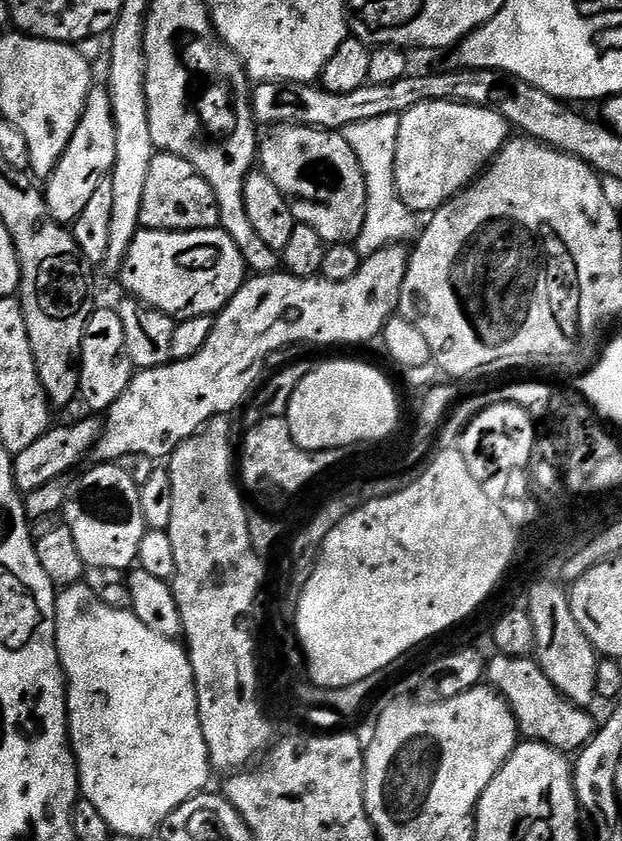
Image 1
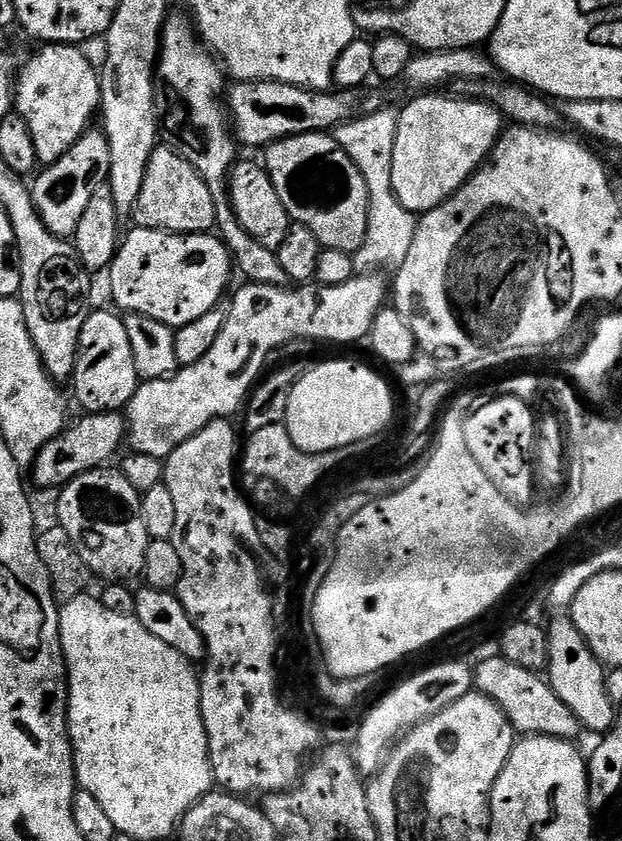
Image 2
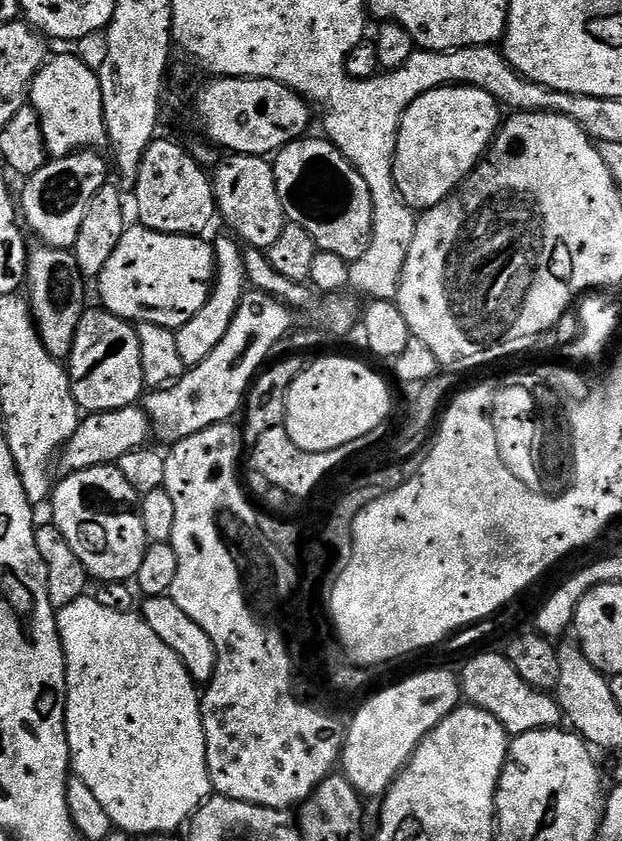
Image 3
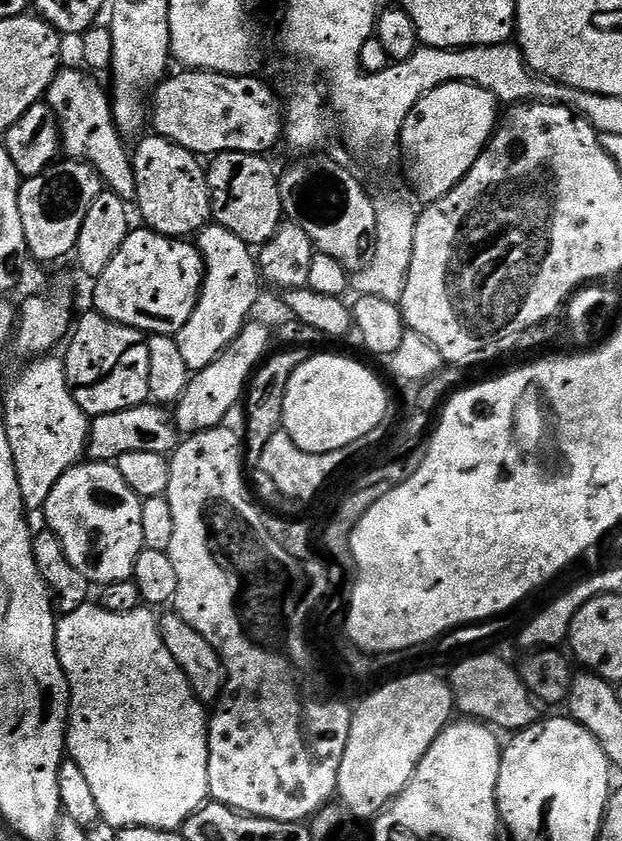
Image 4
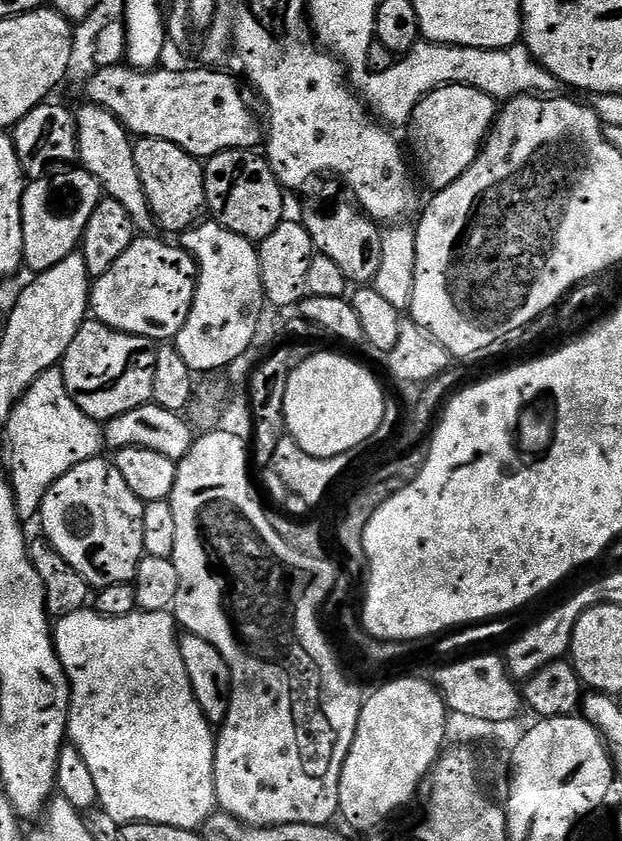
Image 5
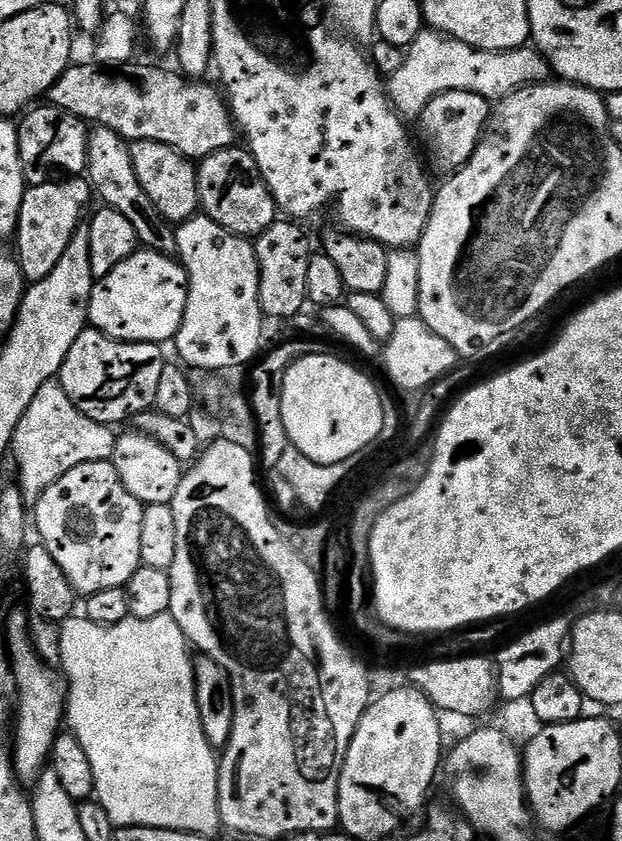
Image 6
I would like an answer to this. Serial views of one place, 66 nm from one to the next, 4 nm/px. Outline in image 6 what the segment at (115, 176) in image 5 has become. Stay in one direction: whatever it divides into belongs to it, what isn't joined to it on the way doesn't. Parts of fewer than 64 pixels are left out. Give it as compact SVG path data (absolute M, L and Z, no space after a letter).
M99 126L91 129L88 138L87 179L90 181L95 195L101 196L107 207L118 210L118 214L130 221L134 226L137 241L149 252L161 252L163 256L175 257L176 228L169 224L162 214L158 214L158 206L146 198L146 190L142 190L142 182L138 182L138 174L134 174L134 162L130 162L129 141L122 139L114 130Z

